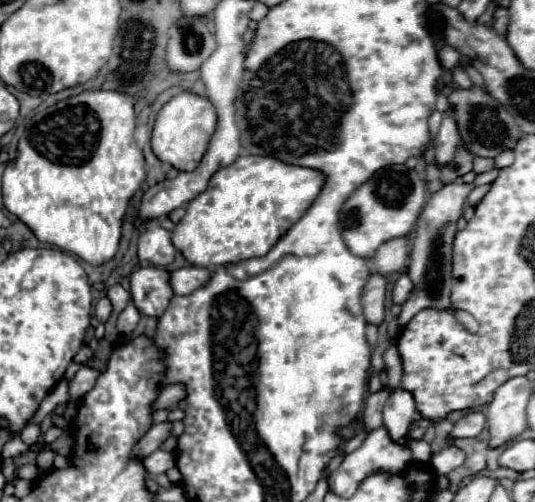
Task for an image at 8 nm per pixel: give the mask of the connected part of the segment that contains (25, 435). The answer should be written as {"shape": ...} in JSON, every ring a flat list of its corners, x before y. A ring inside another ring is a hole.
{"shape":[[29,423,29,425,23,429,21,439,23,439,23,443,27,443,27,445,35,445,35,443,39,441,39,435,41,435,41,427,39,427,37,423]]}

